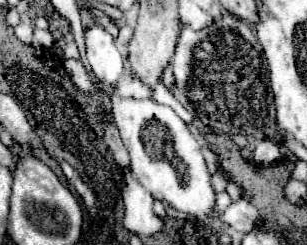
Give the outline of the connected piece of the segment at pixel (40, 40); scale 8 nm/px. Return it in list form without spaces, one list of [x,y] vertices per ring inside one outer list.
[[[35,26],[34,38],[32,39],[31,45],[36,50],[49,50],[54,45],[54,39],[49,30],[39,29]]]

